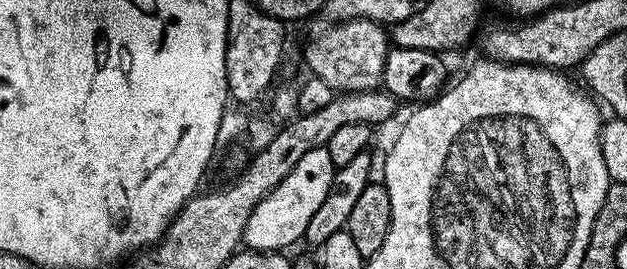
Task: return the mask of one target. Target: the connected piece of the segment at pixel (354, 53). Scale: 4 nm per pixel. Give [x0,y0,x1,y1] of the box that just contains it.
[305,19,391,93]

